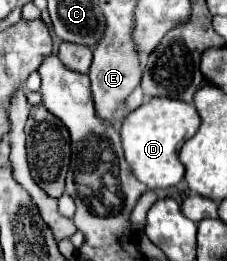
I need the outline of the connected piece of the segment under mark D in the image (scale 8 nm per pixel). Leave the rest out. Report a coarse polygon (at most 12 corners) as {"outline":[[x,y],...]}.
{"outline":[[150,98],[120,128],[124,158],[150,190],[184,178],[192,104]]}

